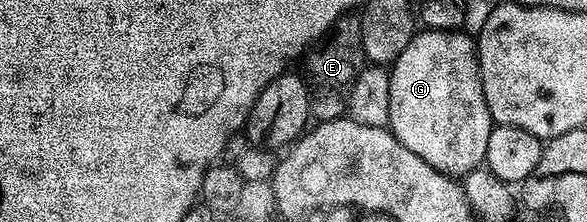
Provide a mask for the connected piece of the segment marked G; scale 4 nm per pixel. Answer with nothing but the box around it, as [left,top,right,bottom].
[390,31,492,178]

